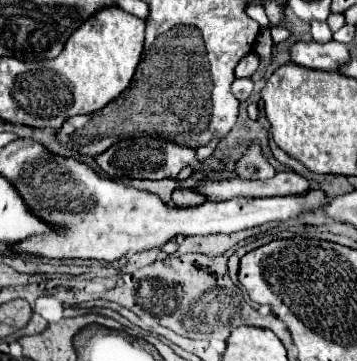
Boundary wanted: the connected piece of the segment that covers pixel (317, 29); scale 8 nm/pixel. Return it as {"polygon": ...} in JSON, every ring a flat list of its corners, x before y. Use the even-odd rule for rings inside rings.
{"polygon":[[313,21,311,23,311,35,313,35,313,41,321,41,321,43,325,43,325,41,331,41,331,29,327,27,327,23,317,23,317,21]]}

